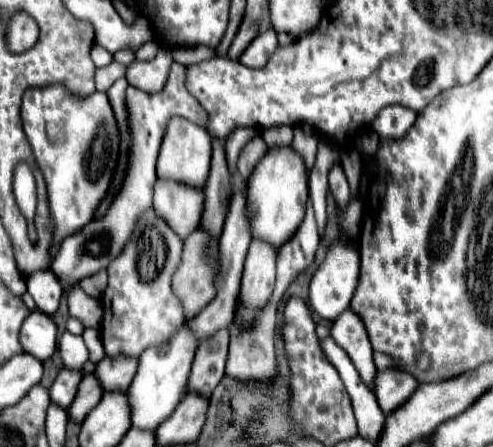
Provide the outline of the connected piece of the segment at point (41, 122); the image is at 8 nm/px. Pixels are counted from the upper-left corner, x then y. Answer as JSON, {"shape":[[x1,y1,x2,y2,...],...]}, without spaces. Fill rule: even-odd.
{"shape":[[65,85,31,87,23,97,23,127,45,177,47,199,53,217,53,247,93,219,93,211,105,197,119,151,117,123,105,93,87,97,71,93]]}

